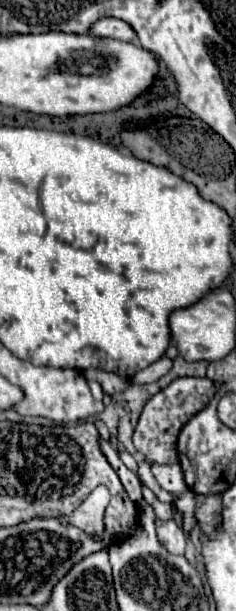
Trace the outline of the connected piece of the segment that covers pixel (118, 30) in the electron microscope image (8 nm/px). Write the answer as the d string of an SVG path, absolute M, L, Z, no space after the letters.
M100 18L98 22L92 24L90 34L100 36L100 38L118 38L124 42L136 42L136 32L128 22L118 20L118 18Z

